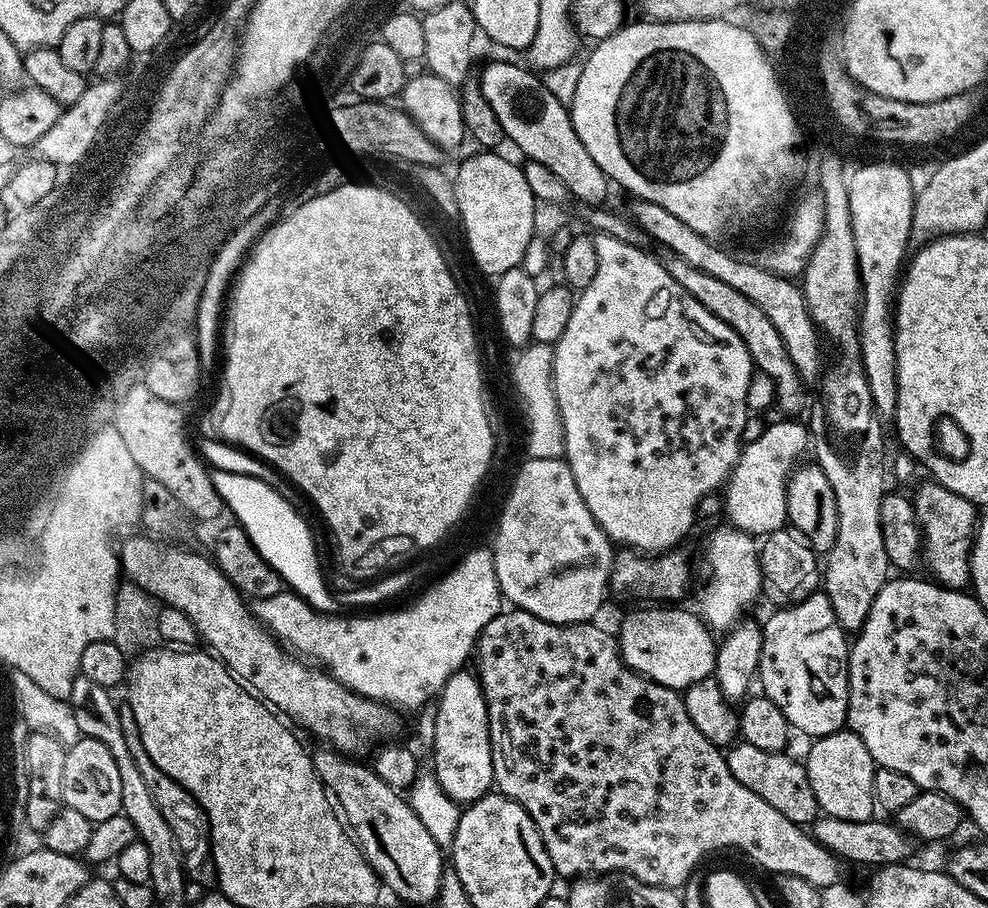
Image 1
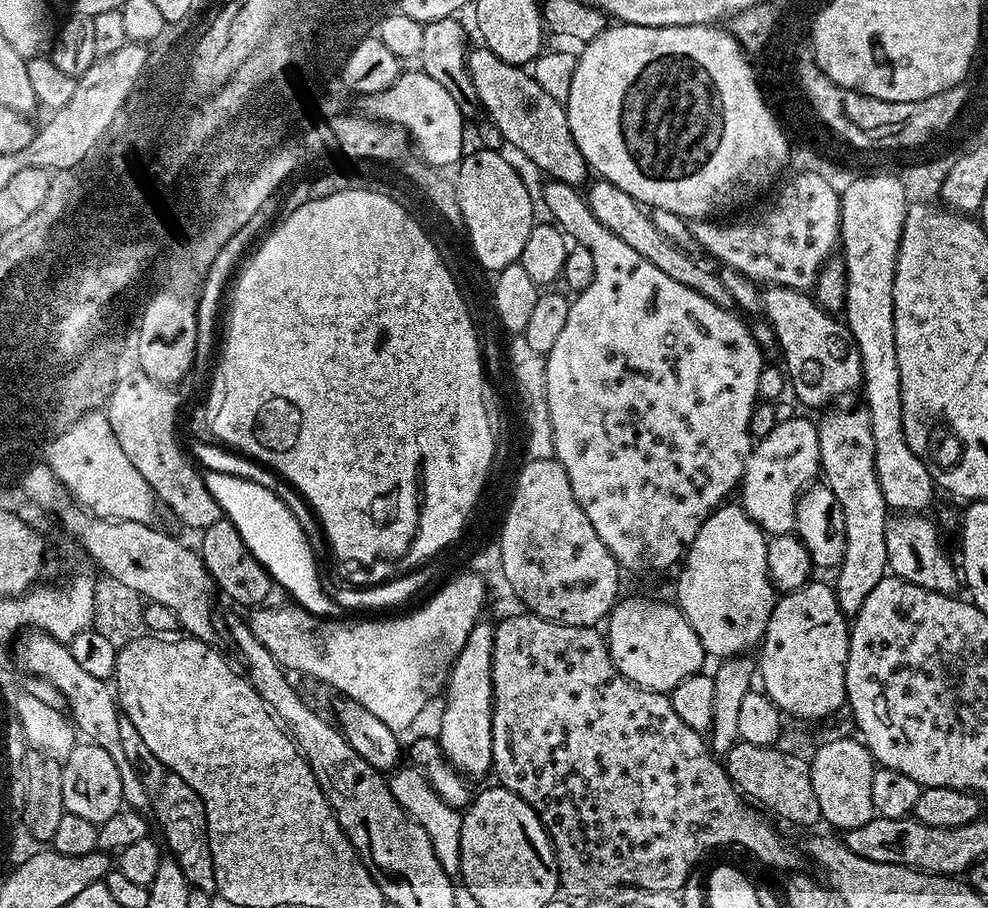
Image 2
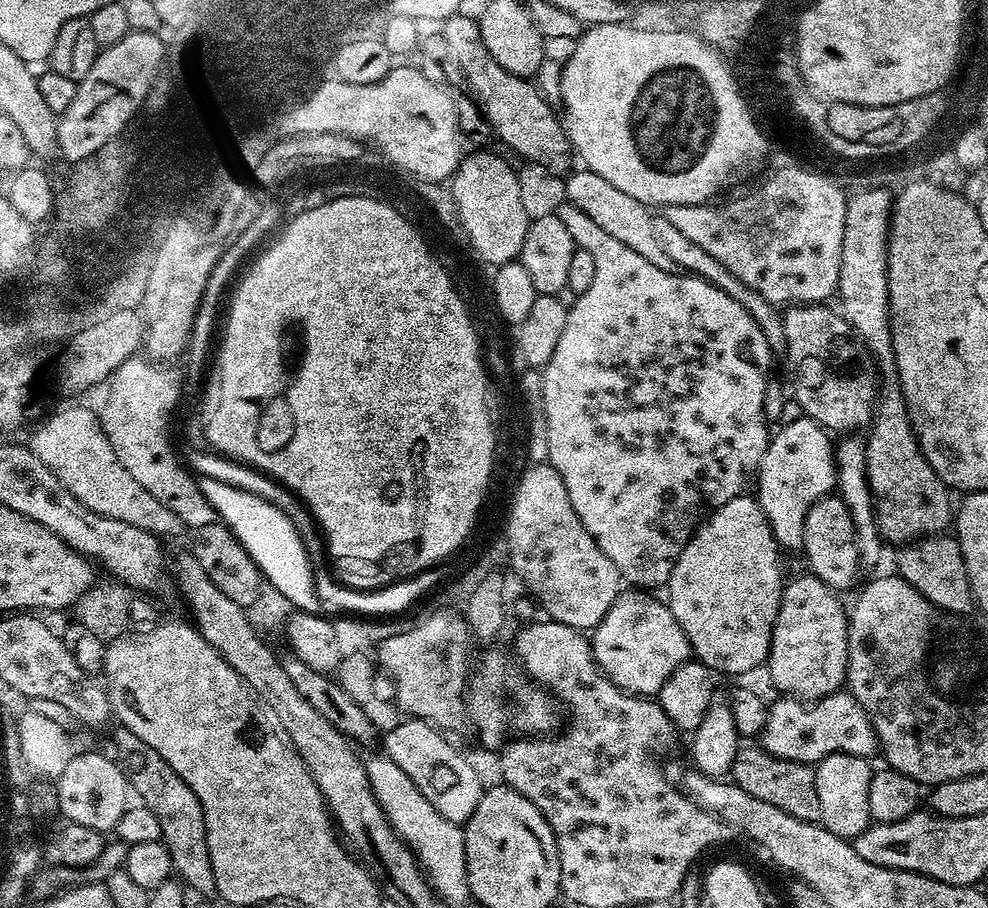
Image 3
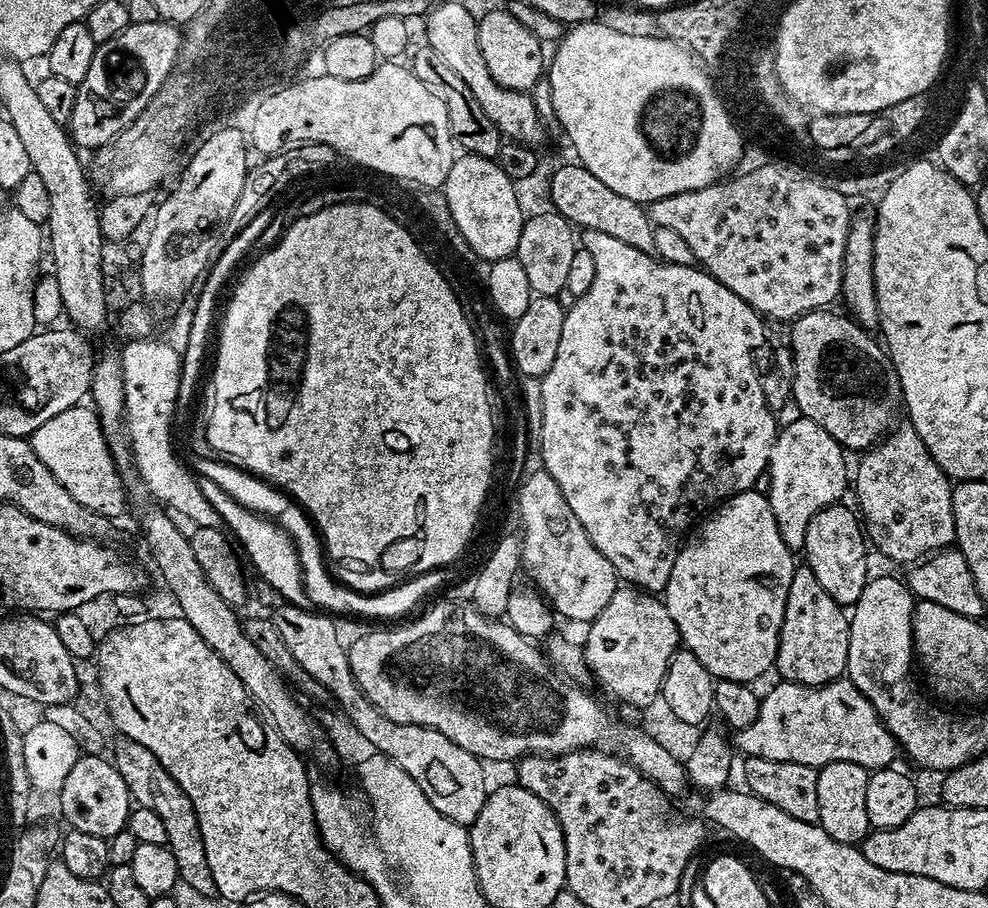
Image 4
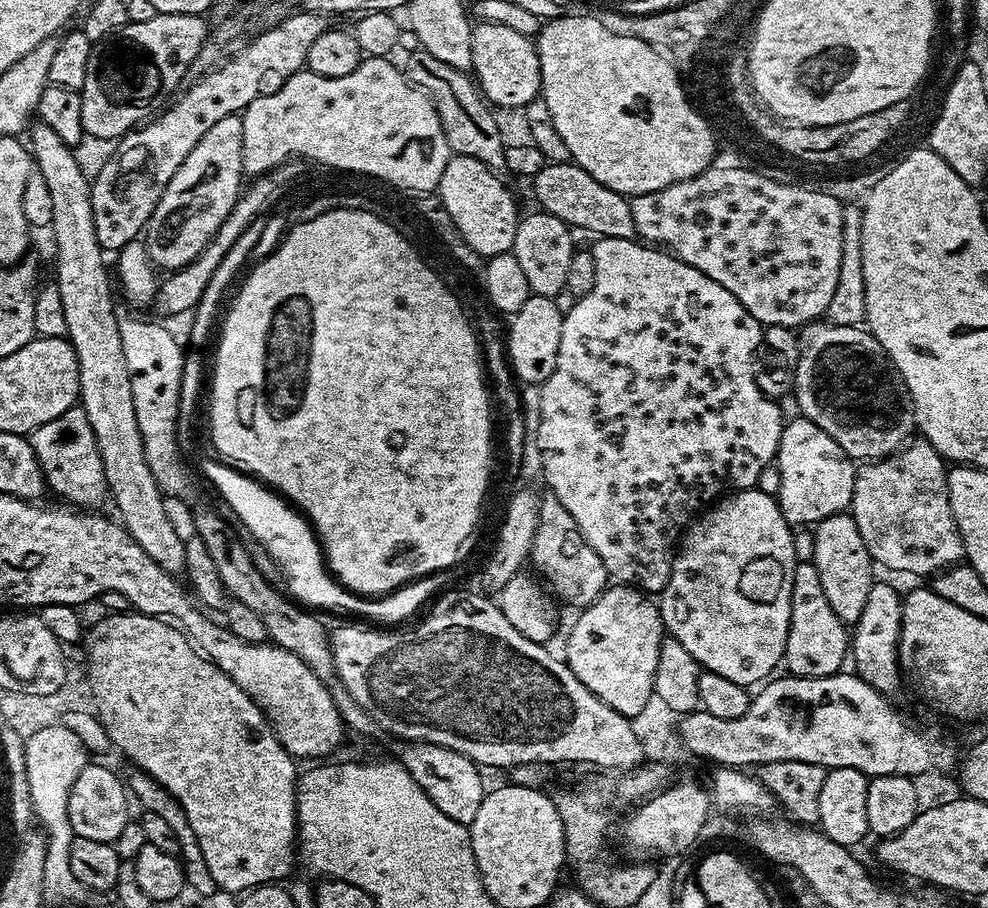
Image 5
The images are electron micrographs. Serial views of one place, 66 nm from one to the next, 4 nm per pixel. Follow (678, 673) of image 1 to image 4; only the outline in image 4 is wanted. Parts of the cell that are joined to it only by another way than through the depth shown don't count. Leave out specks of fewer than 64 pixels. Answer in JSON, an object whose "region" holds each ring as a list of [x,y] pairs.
{"region":[[[635,586],[617,587],[614,598],[606,602],[606,610],[598,614],[587,625],[588,637],[582,640],[584,661],[588,663],[588,671],[608,692],[613,692],[620,700],[633,704],[636,708],[644,708],[652,699],[660,696],[660,687],[664,681],[666,670],[670,666],[670,658],[681,647],[680,632],[674,626],[674,618],[670,618],[670,610],[666,610],[663,599],[659,595],[645,592]]]}

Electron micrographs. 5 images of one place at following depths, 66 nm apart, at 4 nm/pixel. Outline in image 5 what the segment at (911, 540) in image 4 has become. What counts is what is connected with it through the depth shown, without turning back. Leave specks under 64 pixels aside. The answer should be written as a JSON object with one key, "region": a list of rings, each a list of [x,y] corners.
{"region":[[[923,438],[913,439],[884,460],[857,467],[850,513],[879,567],[928,578],[965,559],[964,543],[948,501],[948,473],[944,457]]]}

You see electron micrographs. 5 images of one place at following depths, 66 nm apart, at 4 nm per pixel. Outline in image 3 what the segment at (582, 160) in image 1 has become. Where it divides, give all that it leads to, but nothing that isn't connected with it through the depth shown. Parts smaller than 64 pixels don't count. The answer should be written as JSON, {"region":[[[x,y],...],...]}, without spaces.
{"region":[[[464,15],[449,16],[443,21],[442,35],[446,46],[450,46],[450,54],[454,54],[462,74],[468,79],[468,86],[487,118],[491,131],[500,135],[506,147],[525,156],[522,158],[527,163],[537,163],[555,174],[567,173],[568,163],[574,160],[574,152],[557,109],[547,104],[546,98],[531,79],[510,74],[510,70],[502,70],[502,66],[490,58],[486,42],[482,42],[479,23],[473,17],[471,20]]]}

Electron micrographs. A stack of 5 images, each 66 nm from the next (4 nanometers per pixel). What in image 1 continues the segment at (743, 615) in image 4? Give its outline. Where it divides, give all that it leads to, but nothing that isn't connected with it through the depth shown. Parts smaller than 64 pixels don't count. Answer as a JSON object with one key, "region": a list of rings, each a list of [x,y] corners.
{"region":[[[731,526],[723,527],[709,538],[708,545],[704,548],[704,568],[708,573],[705,574],[704,585],[701,586],[700,593],[696,596],[697,602],[700,603],[700,608],[698,607],[700,619],[716,634],[727,633],[729,628],[741,623],[746,616],[744,611],[762,596],[757,541],[747,532],[740,532]]]}

